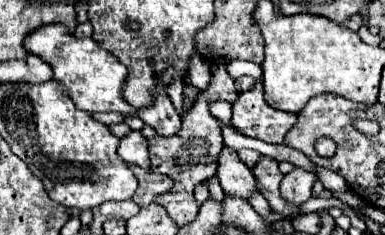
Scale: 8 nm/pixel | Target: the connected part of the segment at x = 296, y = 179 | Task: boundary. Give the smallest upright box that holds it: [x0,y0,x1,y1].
[280,168,316,206]

